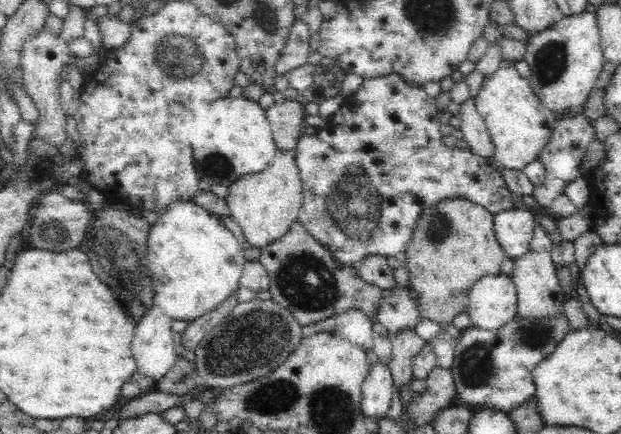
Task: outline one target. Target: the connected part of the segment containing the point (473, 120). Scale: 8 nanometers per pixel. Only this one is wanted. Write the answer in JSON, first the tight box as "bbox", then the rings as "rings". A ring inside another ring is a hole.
{"bbox":[457,97,492,157],"rings":[[[466,97],[460,104],[457,114],[461,119],[460,131],[463,139],[468,143],[467,147],[480,157],[492,157],[492,144],[488,130],[480,112],[478,112],[475,99]]]}

